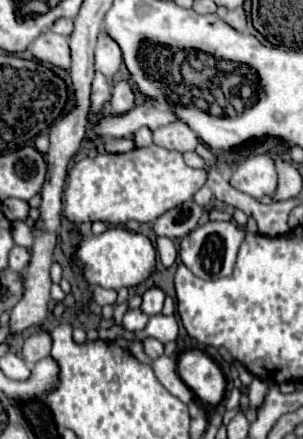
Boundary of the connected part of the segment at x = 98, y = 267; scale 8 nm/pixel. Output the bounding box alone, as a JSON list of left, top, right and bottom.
[77,228,155,290]

